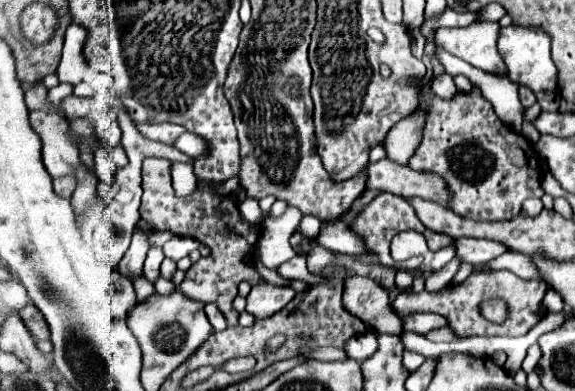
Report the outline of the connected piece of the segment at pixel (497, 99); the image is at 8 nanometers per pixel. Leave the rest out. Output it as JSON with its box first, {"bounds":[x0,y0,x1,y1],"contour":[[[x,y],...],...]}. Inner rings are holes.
{"bounds":[436,48,522,132],"contour":[[[436,48],[436,54],[440,56],[440,62],[446,66],[446,72],[450,76],[464,74],[466,78],[470,78],[472,84],[482,92],[482,96],[492,104],[492,108],[500,116],[500,120],[504,120],[504,124],[508,124],[514,132],[520,132],[520,128],[522,128],[522,104],[518,100],[520,84],[512,82],[506,76],[504,76],[504,80],[500,80],[498,76],[486,74],[486,72],[466,64],[464,60],[444,52],[442,48]]]}

